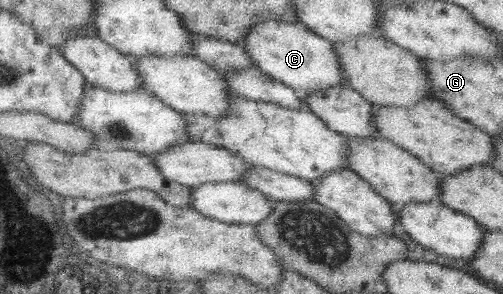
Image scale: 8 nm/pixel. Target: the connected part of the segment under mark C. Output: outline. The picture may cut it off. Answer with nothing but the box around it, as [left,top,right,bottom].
[243,21,347,95]

